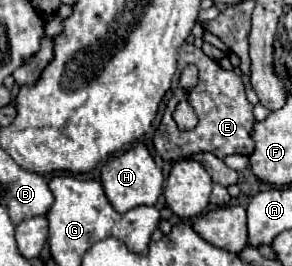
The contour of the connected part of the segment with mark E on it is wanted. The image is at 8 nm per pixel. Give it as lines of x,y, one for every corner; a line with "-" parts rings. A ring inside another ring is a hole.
183,44
179,48
179,66
177,66
177,74
173,78
171,98
167,102
165,114
171,114
175,104
183,98
187,98
189,104
195,108
199,122
193,130
179,132
179,128
173,120
163,120
157,134
155,134
155,150
157,150
159,156
163,156
165,160
179,160
181,156
193,154
193,148
195,148
195,152
211,152
211,154
215,154
217,158
223,160
229,154
249,156
253,152
251,130
253,130
255,118
253,118
253,106
245,98
243,80
235,72
229,72
229,70
221,68
213,58
205,56
203,50
195,48
193,44
-
187,64
195,64
199,68
199,82
185,96
185,92
179,88
179,74

